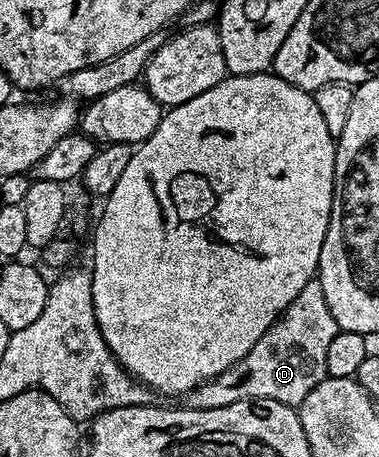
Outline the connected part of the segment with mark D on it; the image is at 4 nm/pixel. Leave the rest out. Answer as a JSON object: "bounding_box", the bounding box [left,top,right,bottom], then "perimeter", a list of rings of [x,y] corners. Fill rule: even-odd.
{"bounding_box":[186,280,338,410],"perimeter":[[[313,280],[294,296],[294,300],[277,318],[275,324],[264,333],[262,340],[242,356],[226,372],[197,386],[186,395],[186,402],[193,410],[222,408],[238,400],[278,400],[287,406],[298,408],[318,388],[323,378],[328,377],[326,352],[338,333],[334,316],[326,308],[326,295],[319,280]]]}

